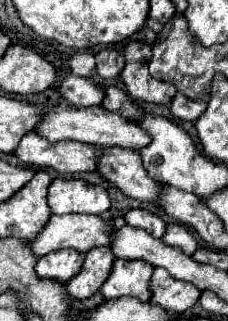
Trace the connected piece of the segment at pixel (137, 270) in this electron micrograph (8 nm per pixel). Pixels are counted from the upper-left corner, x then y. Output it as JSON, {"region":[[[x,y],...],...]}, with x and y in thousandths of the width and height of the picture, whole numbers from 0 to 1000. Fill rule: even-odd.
{"region":[[[504,810],[496,841],[469,879],[443,897],[443,916],[478,935],[513,935],[539,922],[610,928],[618,941],[662,935],[654,872],[671,860],[671,829],[636,810]]]}

